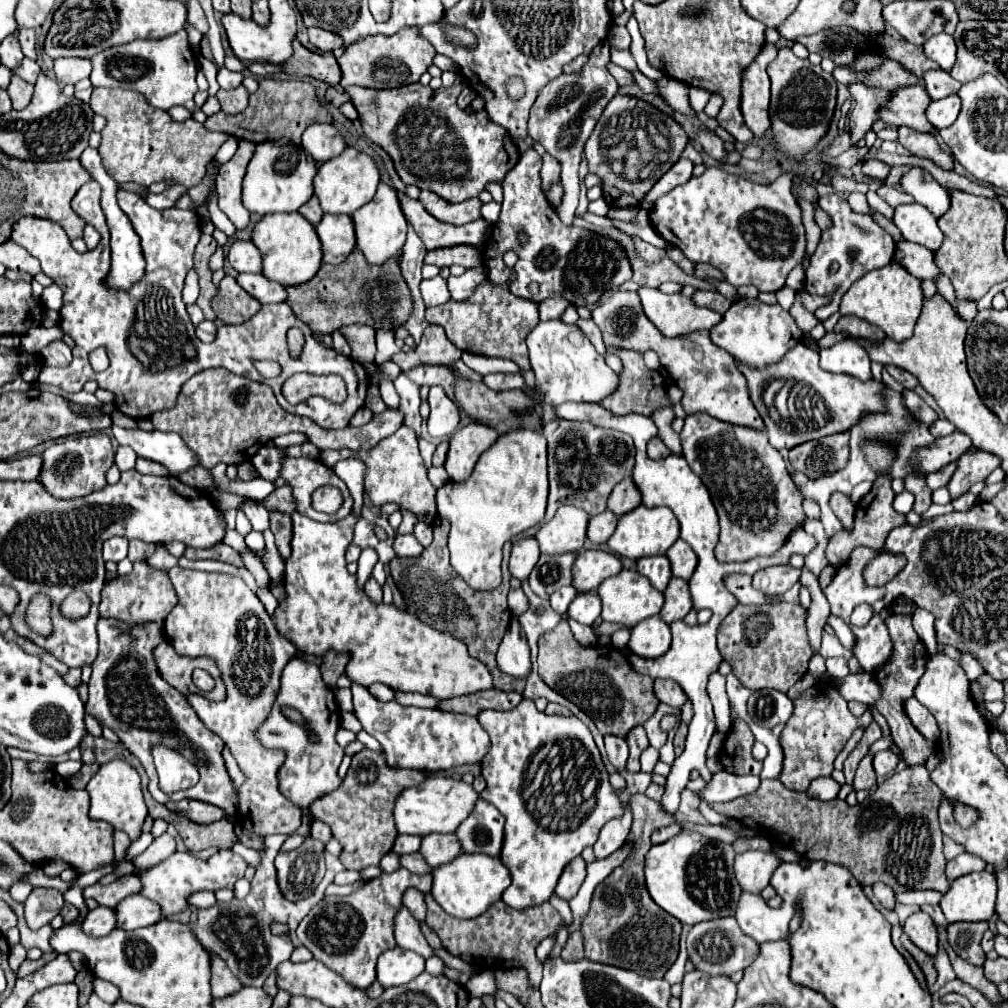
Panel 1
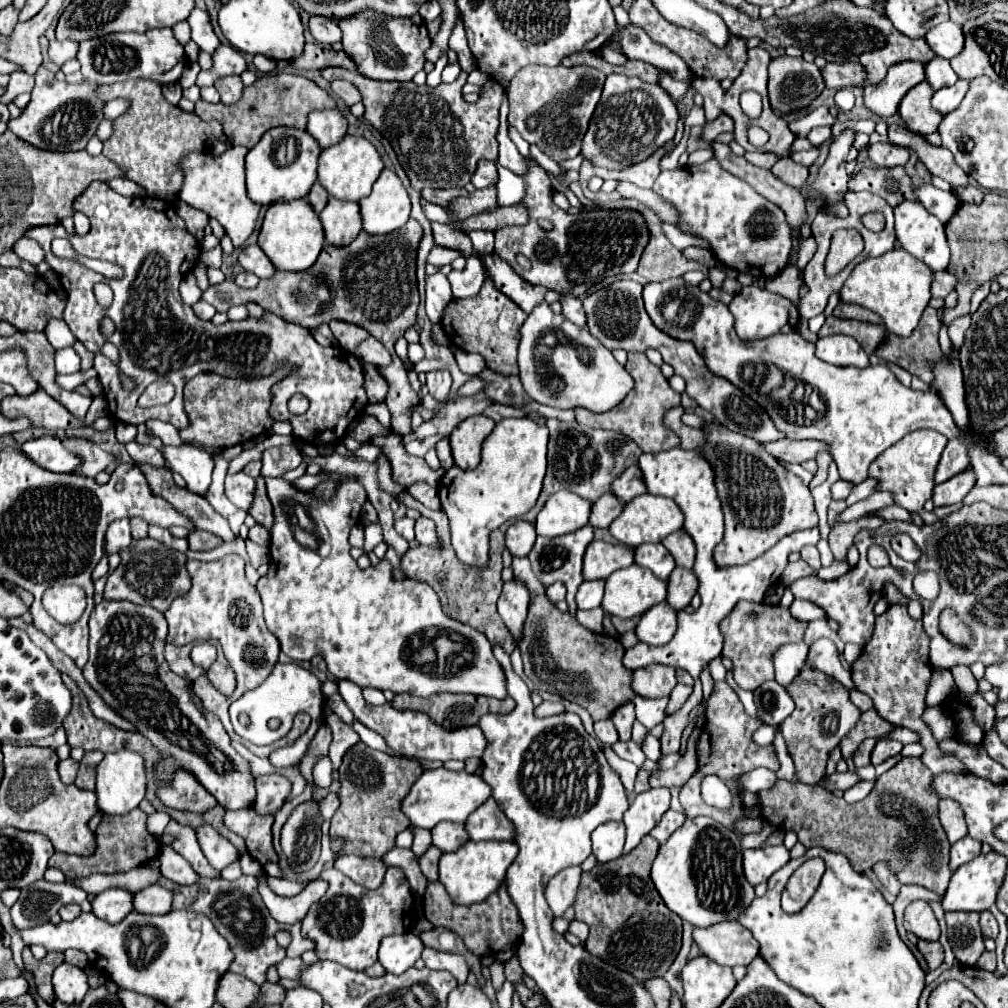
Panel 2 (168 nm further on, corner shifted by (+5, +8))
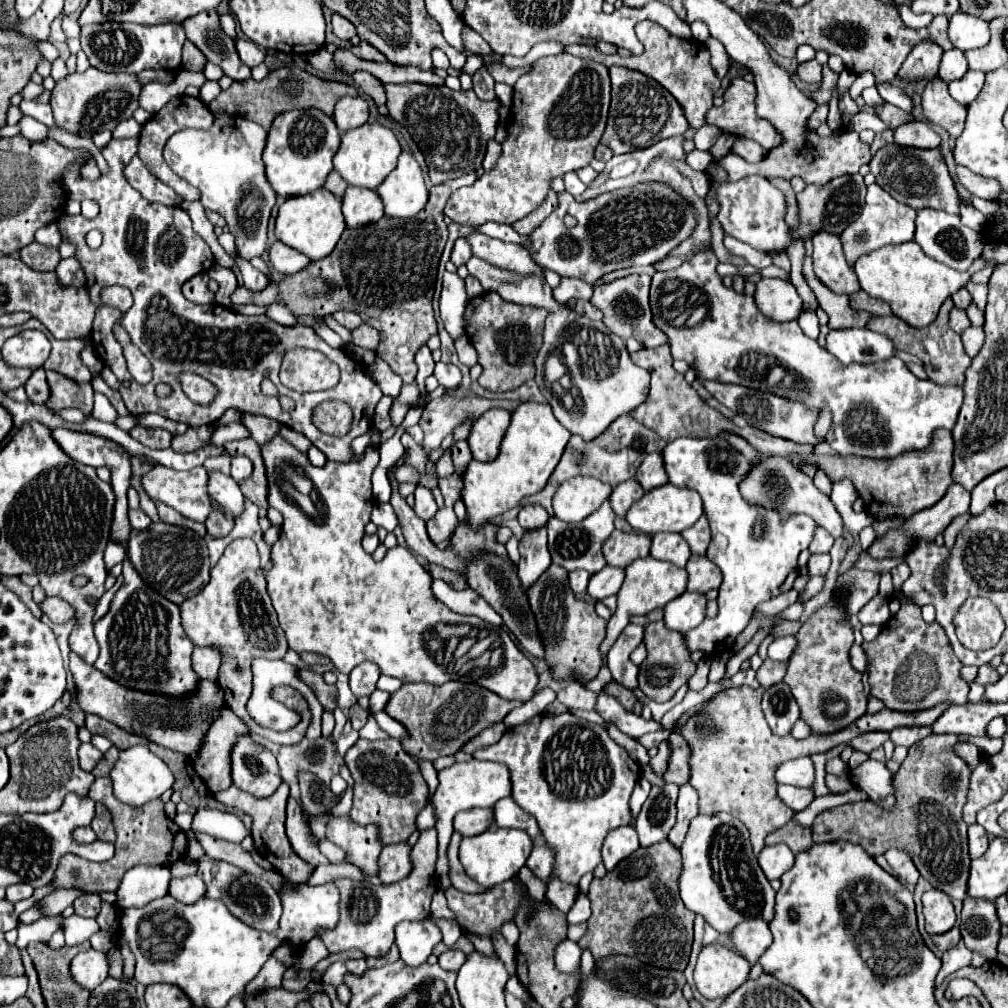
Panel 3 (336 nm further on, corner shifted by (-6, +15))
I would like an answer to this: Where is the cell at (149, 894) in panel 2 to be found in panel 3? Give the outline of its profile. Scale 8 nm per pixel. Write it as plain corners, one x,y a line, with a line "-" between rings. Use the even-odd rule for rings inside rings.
187,876
187,878
173,878
169,894
183,904
193,904
205,896
205,890
207,890
205,882
199,876

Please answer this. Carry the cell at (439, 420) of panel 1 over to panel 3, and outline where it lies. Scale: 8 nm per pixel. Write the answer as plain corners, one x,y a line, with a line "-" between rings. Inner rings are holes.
437,362
435,364
435,372
433,376
439,380
439,384
445,388
445,390
453,390
461,384
461,372
455,364
445,364
445,362

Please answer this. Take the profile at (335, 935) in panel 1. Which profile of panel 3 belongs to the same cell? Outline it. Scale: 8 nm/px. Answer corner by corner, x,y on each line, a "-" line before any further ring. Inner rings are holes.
423,830
417,844
411,850
415,860
413,872
395,884
373,886
371,882
339,880
341,890
341,920
333,932
321,932
329,952
345,952
351,948
361,950
365,956
385,956
395,940
395,926
403,920
425,920
429,918
431,898
435,894
435,860
437,860
437,830

